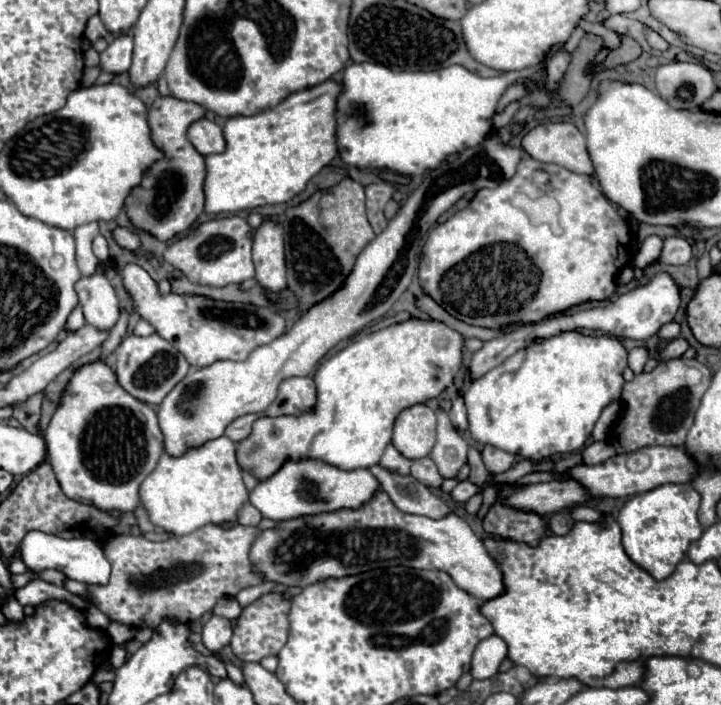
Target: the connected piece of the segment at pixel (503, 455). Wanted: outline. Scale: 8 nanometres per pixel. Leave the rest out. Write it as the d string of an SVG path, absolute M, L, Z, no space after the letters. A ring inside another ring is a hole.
M485 446L481 450L481 456L483 456L483 462L485 462L485 468L491 472L491 474L501 474L501 472L507 472L513 462L515 462L515 456L505 452L505 450L499 450L495 446Z

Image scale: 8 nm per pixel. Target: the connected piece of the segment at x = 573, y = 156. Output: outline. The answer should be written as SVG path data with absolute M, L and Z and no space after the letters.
M571 122L539 124L523 136L521 146L539 162L553 162L577 174L593 174L585 136Z

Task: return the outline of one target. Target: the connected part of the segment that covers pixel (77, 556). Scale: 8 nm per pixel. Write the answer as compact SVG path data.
M39 530L29 532L21 542L21 560L31 572L43 572L47 568L55 568L63 572L67 578L85 582L85 584L97 584L103 586L109 582L111 576L111 564L107 562L103 550L89 538L59 538L53 534L45 534Z

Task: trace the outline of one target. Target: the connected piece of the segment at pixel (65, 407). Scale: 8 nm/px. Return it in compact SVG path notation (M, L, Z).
M101 360L79 366L65 388L67 394L61 394L59 406L45 430L47 456L63 492L71 500L87 502L101 510L135 510L139 506L139 486L143 478L155 470L163 454L163 434L155 410L127 394L119 386L115 372Z

